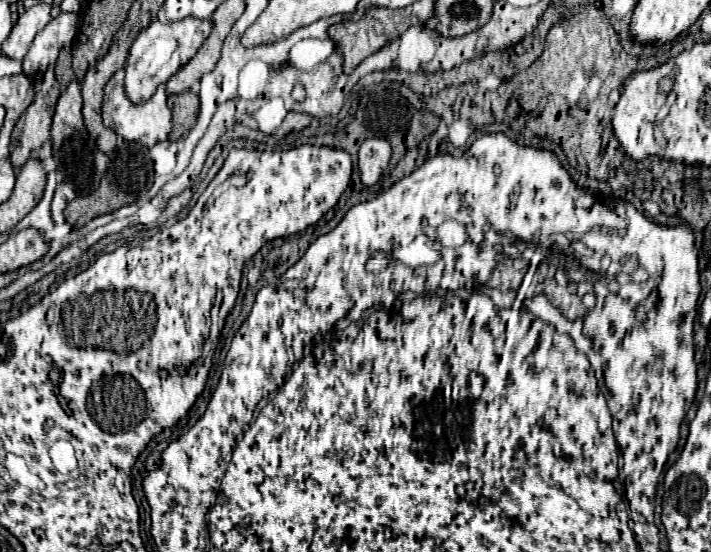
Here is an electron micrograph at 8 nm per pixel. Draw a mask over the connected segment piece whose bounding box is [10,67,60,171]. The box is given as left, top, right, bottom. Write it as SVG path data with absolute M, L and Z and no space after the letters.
M52 67L44 75L44 79L34 85L34 91L34 103L20 117L12 133L10 159L16 171L50 139L52 115L60 97L60 83L56 81Z

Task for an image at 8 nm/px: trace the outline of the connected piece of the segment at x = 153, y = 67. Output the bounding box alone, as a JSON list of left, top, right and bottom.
[124,17,212,103]

